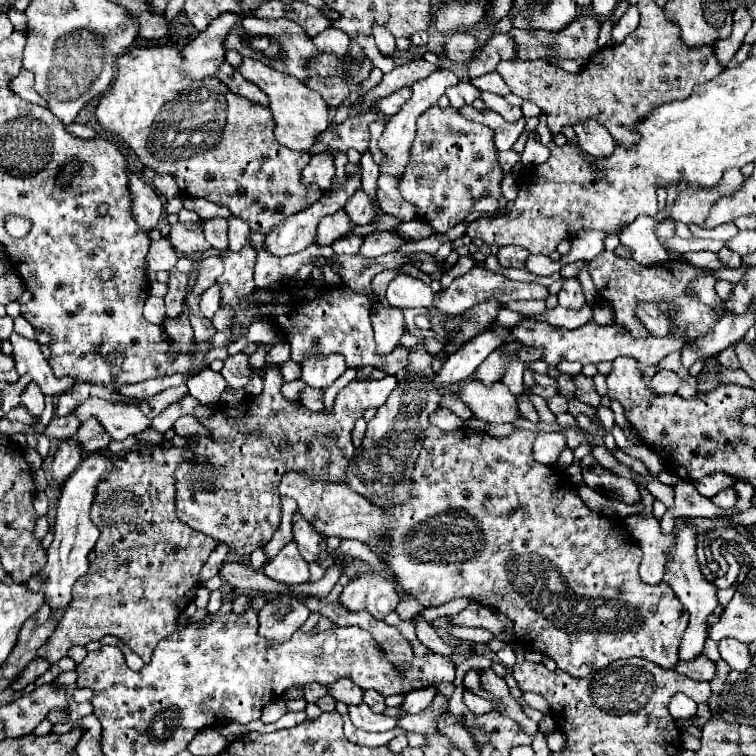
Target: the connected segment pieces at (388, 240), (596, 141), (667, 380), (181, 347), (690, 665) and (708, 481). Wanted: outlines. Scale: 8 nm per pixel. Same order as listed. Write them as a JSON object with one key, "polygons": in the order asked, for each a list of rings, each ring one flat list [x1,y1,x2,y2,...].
{"polygons":[[[375,232,375,234,369,234,365,238,359,254,365,258,375,258,375,256,381,256,387,252,395,252,397,248,401,248,407,242,409,240,397,232]],[[595,120,575,124,575,132,577,132,581,148,585,152,589,152,589,156,593,156,593,158,607,158,617,148,611,134]],[[661,370,653,376,653,390,657,394,675,394,683,384,685,384,685,380,681,380,675,372]],[[187,312,179,318,179,320,165,320,165,334,171,340,171,346,175,348,175,352,189,352,189,344,193,338,193,330,191,324,187,320]],[[701,654,697,660,679,662,675,670,685,674,685,676,691,676,693,680,713,680,713,676,715,676,715,662,711,662,707,656]],[[711,474,711,476,703,478,703,480,697,480,697,482,695,482,695,488,697,488,703,496,711,498,711,496,715,496,715,494,721,492,721,490,731,488,733,482,735,482,733,476,727,476,727,474]]]}

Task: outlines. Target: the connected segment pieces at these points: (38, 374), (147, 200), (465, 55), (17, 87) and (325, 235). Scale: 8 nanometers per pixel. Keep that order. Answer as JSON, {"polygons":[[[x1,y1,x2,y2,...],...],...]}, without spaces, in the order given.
{"polygons":[[[13,332,9,342,13,346,11,356,15,362,15,370,19,372,19,376,29,374,31,380,35,380,41,386,45,396,59,396,61,392,67,392,67,388,75,384,75,380,71,378,53,376,51,366,41,354,41,344,37,340,29,340]],[[137,174,131,176,129,188,133,192,133,208,131,208,133,218,143,230,155,228,163,214,163,202,159,194]],[[451,32,445,42,445,58,451,62,471,62,477,54,477,36,473,32]],[[21,70,21,74,11,82,11,90,13,90,15,94,19,94,21,98,33,102,33,104,39,104,39,106,47,108,47,102,45,102,45,100,35,92,35,88,33,88,33,74,31,74,31,72]],[[339,210,331,216,325,216,319,224,317,230,317,244,333,244,335,240,339,240,341,236,349,234,355,226,349,222,349,216,345,210]]]}

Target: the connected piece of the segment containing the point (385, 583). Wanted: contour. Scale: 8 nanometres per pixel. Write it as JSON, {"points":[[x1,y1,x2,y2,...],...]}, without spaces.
{"points":[[363,572,345,586,339,602,351,612,367,610,377,620,383,620,395,610,399,596,385,572]]}

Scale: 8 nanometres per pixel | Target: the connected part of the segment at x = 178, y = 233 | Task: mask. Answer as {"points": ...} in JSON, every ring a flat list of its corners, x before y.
{"points":[[177,222,171,226,171,244,185,256,203,254,211,250,211,244,203,236,203,226,199,222]]}

